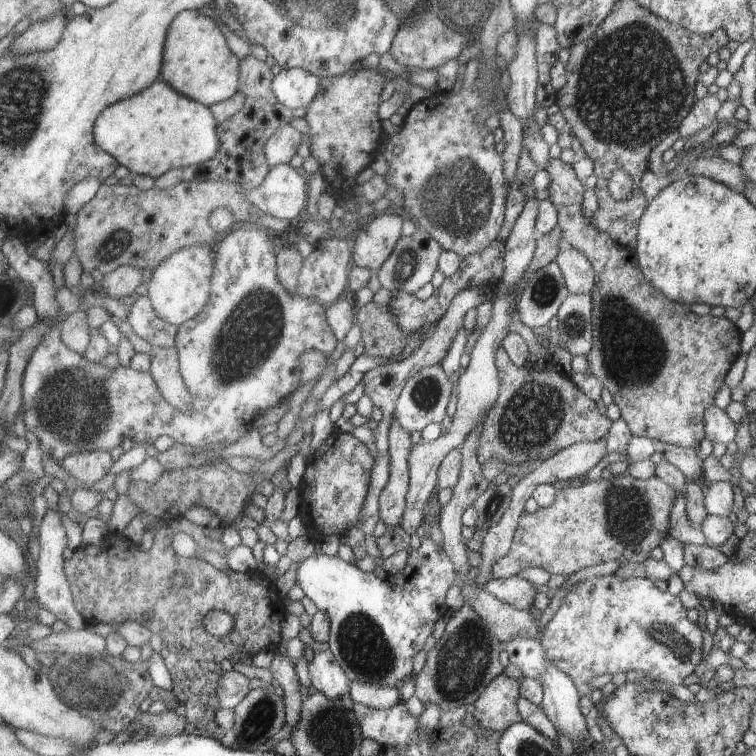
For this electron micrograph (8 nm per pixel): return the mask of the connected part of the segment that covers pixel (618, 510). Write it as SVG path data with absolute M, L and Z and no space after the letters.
M627 473L609 477L604 475L598 480L586 481L578 487L558 489L551 506L540 507L534 513L525 511L520 515L508 554L499 558L492 566L493 577L507 579L530 567L540 567L550 575L570 576L582 568L609 560L621 561L622 564L644 562L650 557L650 552L669 537L670 511L676 498L676 488L672 488L672 485L656 475L648 480L638 480Z

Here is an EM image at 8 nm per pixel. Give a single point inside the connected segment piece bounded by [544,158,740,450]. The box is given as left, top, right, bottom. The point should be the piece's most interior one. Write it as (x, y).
(663, 364)

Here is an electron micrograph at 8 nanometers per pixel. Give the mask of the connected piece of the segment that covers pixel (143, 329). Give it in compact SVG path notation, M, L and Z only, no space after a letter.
M142 290L129 301L130 310L126 321L134 334L158 348L175 348L178 327L164 322L152 308L150 299Z

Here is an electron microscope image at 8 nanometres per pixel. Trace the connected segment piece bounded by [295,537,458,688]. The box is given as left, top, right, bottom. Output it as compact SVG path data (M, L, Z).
M424 537L424 540L421 542L418 549L409 549L405 568L399 570L396 574L387 573L385 578L379 578L376 577L374 573L363 572L358 569L355 562L349 563L337 556L316 556L316 554L313 554L306 558L306 560L303 560L300 566L298 566L298 570L296 570L295 584L298 584L298 586L300 586L300 588L305 592L305 595L314 602L317 610L324 612L324 614L326 614L330 619L330 634L327 640L330 647L329 650L332 651L334 658L336 658L336 662L342 666L342 670L344 670L344 674L346 674L348 682L362 682L362 684L375 684L376 686L390 686L390 688L398 688L398 683L403 686L408 682L408 680L413 678L410 676L410 674L412 674L412 656L414 656L414 654L418 654L418 652L422 650L422 646L424 646L424 642L428 640L428 636L432 634L434 624L438 622L438 618L440 618L440 616L444 616L444 614L448 612L448 607L444 604L444 600L446 600L446 592L448 592L450 586L455 583L458 583L458 578L456 570L454 570L452 558L444 552L443 546L440 546L440 541L436 544L436 541L431 537Z

